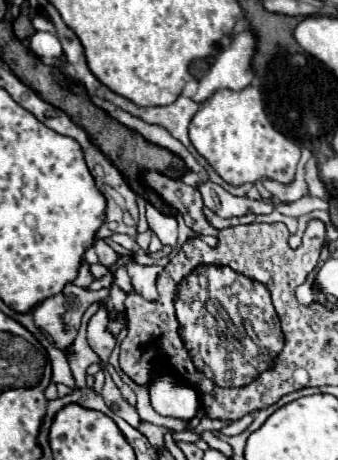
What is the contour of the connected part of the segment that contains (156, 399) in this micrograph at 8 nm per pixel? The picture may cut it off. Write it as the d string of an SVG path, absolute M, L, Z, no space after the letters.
M161 373L149 385L151 405L159 415L177 417L177 419L193 419L199 411L199 395L193 387L177 383L175 377Z

